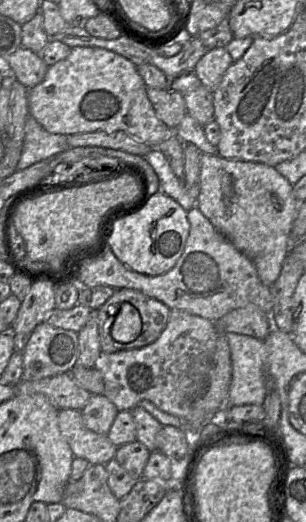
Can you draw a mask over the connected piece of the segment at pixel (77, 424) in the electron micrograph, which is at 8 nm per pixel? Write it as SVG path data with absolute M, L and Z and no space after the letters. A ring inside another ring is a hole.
M59 409L58 426L74 457L84 458L90 464L103 465L115 457L118 447L107 435L88 429L83 423L81 410Z

